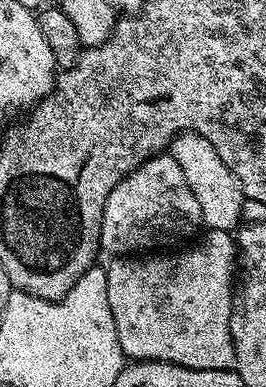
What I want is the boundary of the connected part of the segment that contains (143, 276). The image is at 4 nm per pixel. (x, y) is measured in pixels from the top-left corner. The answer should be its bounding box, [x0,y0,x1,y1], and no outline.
[105,230,236,370]

